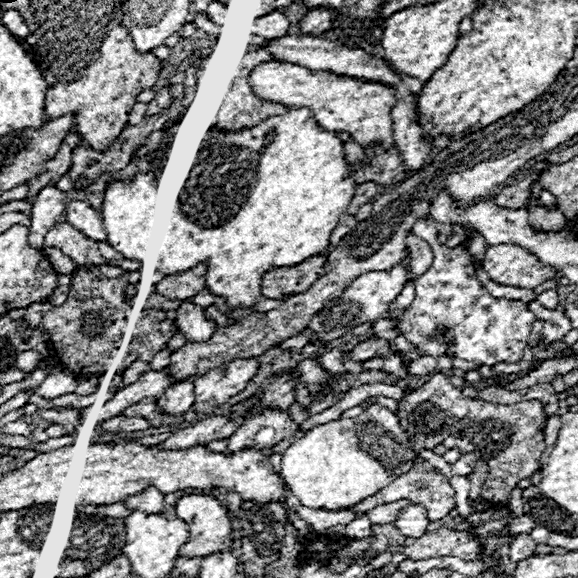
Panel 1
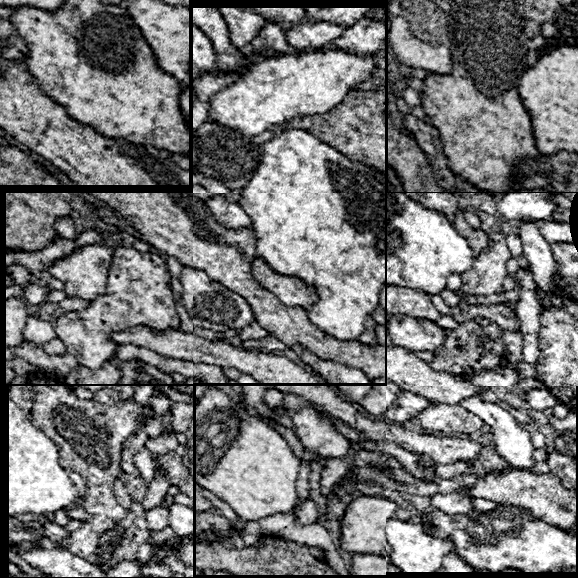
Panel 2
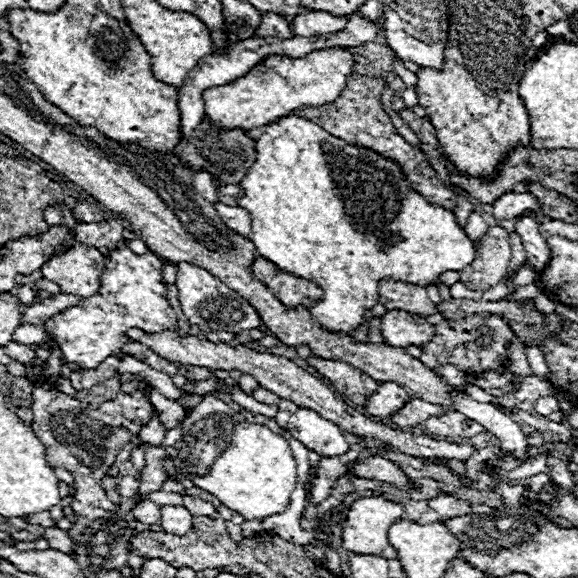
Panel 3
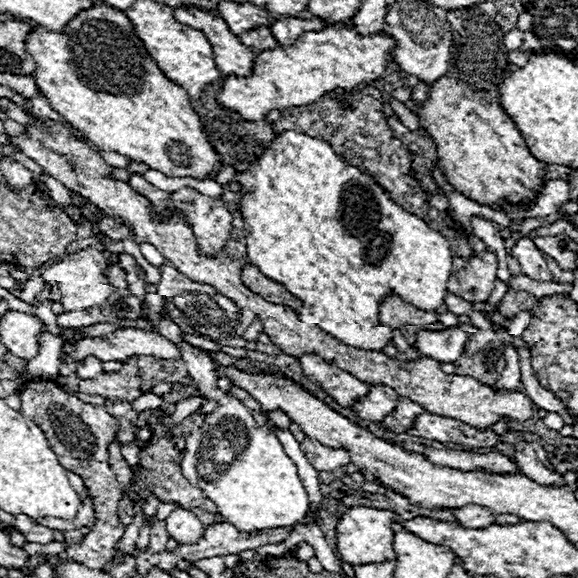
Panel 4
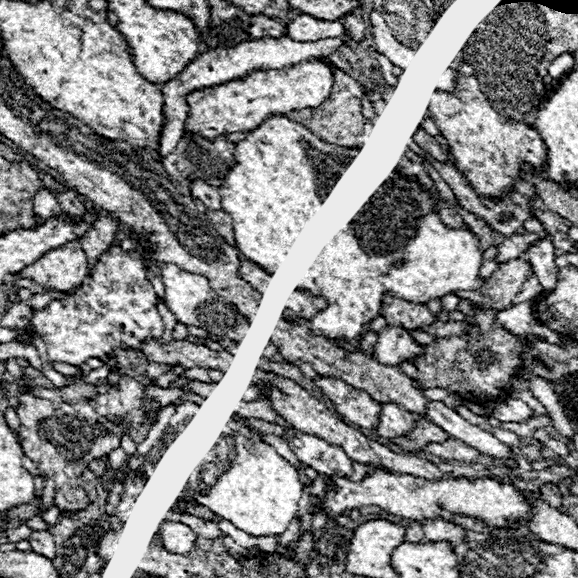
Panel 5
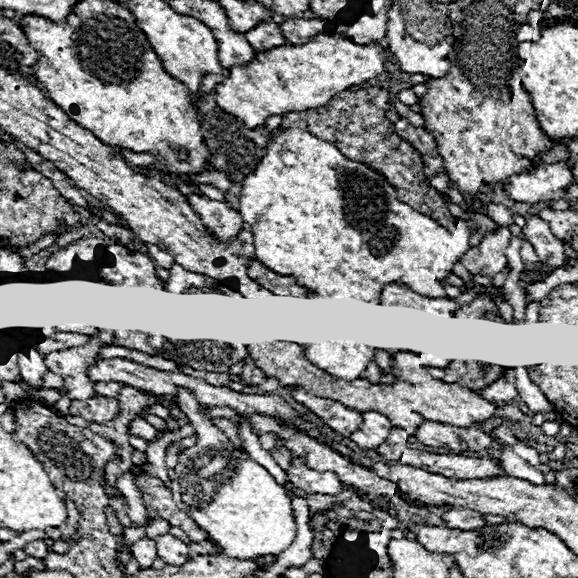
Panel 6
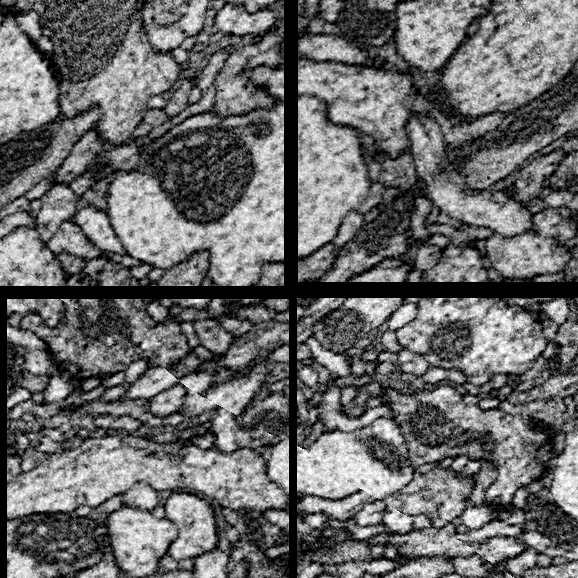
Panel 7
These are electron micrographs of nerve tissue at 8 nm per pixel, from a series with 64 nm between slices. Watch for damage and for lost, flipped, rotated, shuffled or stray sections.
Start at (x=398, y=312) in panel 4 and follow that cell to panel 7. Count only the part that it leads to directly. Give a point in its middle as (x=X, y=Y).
(x=183, y=281)

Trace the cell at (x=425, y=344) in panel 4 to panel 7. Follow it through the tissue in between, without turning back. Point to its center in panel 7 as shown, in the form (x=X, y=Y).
(x=211, y=336)

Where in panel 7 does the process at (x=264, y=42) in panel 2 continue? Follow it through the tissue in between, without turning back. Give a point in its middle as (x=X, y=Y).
(x=329, y=6)

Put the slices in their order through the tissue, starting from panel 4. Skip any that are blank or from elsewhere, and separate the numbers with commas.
4, 6, 2, 3, 5, 1, 7

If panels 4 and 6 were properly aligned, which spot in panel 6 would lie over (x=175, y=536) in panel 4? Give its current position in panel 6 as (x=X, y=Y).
(x=164, y=560)

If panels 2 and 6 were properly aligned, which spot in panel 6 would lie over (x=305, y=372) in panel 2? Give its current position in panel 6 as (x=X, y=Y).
(x=302, y=408)

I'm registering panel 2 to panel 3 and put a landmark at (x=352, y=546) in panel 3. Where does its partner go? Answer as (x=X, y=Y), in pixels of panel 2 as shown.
(x=355, y=543)

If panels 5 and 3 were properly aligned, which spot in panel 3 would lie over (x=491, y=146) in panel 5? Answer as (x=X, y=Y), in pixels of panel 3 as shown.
(x=472, y=114)

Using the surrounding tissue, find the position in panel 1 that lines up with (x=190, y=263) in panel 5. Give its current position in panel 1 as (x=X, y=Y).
(x=379, y=262)

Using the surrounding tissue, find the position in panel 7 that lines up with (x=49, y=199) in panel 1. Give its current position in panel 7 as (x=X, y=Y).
(x=59, y=205)

